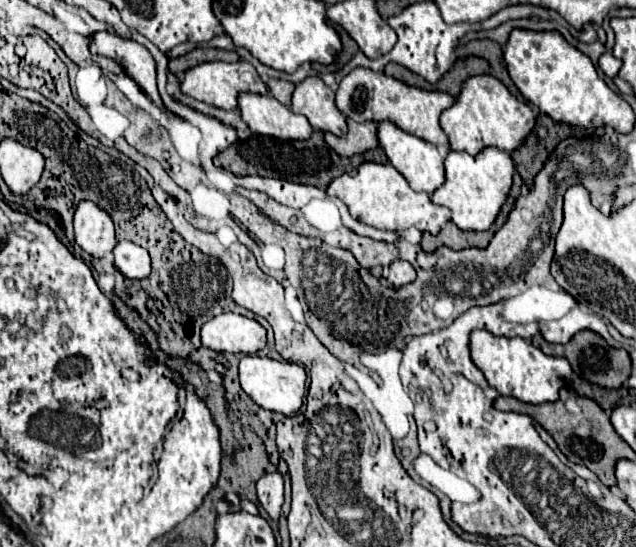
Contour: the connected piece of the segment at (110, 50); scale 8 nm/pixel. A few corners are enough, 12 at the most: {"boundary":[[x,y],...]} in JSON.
{"boundary":[[93,32],[91,54],[121,64],[161,110],[155,60],[145,46]]}

